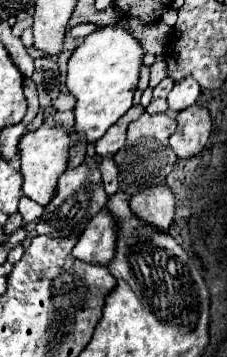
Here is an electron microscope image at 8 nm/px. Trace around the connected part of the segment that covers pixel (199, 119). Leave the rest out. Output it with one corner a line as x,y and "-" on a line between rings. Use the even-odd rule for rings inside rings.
193,104
175,116
177,130
173,132
169,144
179,158
191,158
199,154
211,134
209,110
201,104

